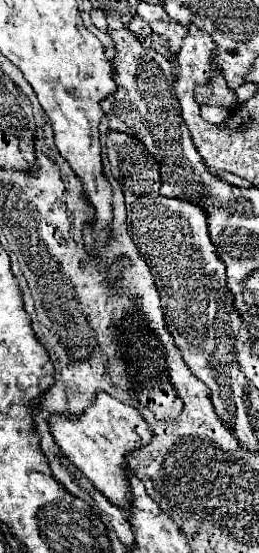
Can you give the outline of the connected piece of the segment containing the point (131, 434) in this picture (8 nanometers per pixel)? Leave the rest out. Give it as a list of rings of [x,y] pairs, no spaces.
[[[105,391],[95,393],[95,401],[81,413],[73,417],[65,417],[61,413],[53,413],[49,419],[49,431],[59,445],[61,453],[117,507],[127,509],[129,503],[129,483],[125,477],[127,455],[151,439],[151,429],[141,417],[141,413],[107,395]]]

